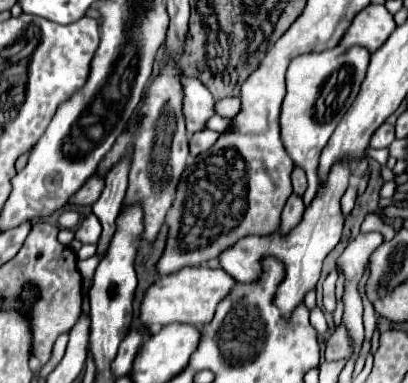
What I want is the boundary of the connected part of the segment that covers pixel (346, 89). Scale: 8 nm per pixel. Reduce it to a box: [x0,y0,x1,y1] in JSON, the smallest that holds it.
[281,47,371,207]

